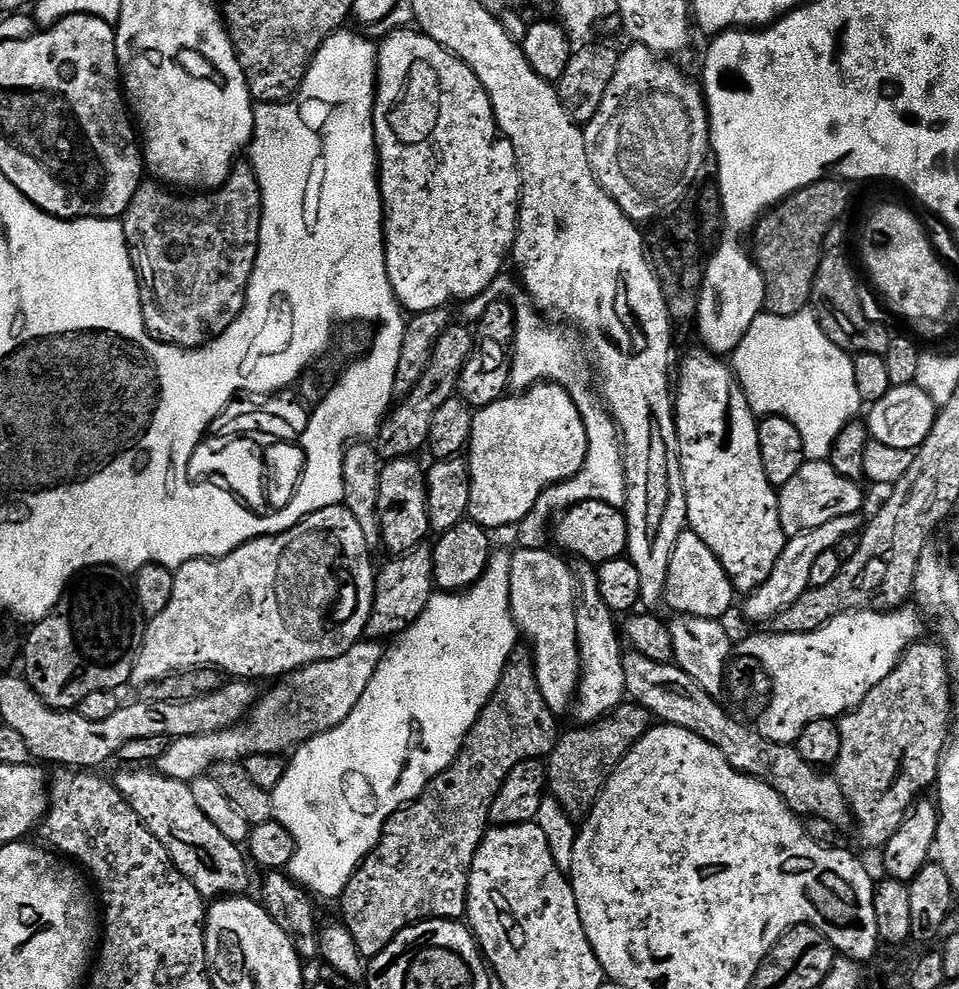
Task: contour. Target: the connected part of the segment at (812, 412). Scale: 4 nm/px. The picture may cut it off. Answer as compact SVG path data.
M805 310L793 316L760 315L732 353L730 367L757 417L781 416L794 422L798 434L802 434L805 460L828 460L838 434L859 417L856 415L862 408L853 361L849 353L826 338L822 326L816 321L815 311Z

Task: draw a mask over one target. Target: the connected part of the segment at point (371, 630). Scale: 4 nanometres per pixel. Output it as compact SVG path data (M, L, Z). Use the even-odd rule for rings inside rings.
M421 546L414 548L410 552L397 555L383 569L382 567L376 573L376 601L372 607L372 613L368 619L367 639L388 640L399 638L404 635L406 629L414 626L418 618L422 618L422 612L430 602L434 594L434 585L432 583L432 550L431 547Z

